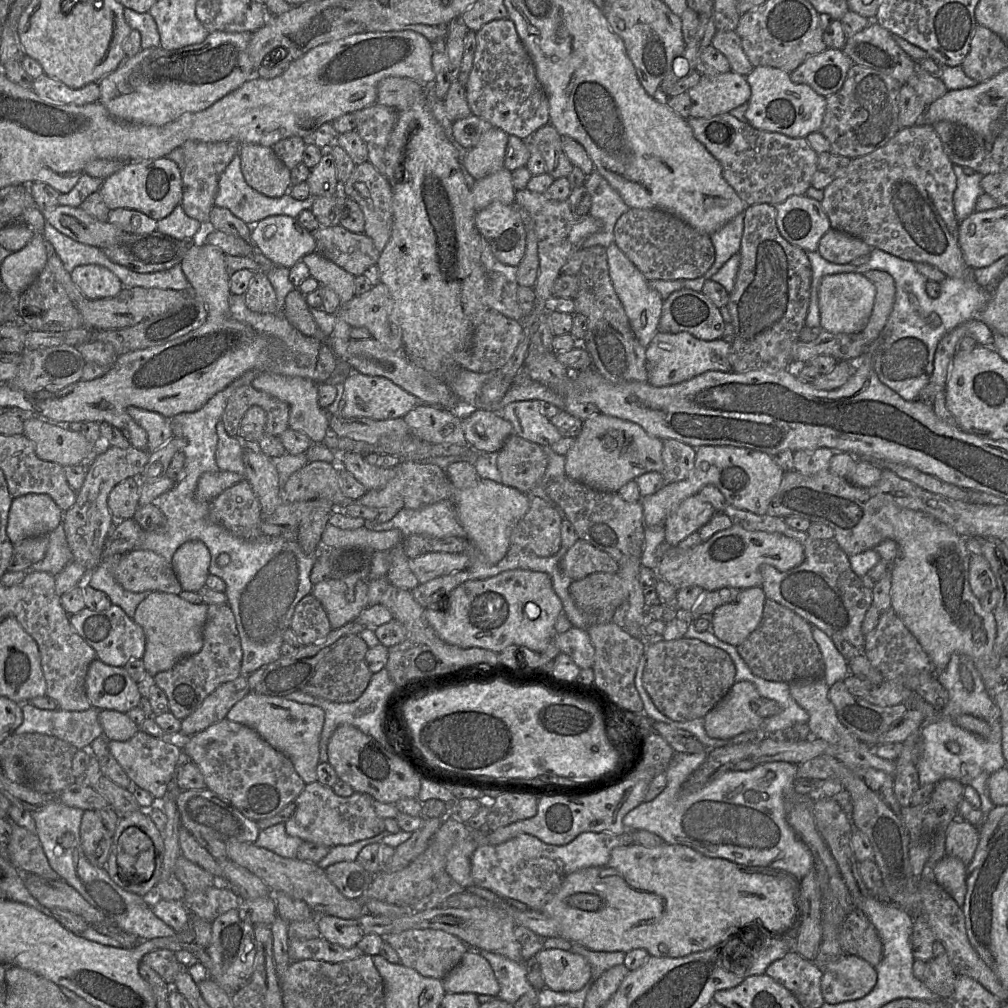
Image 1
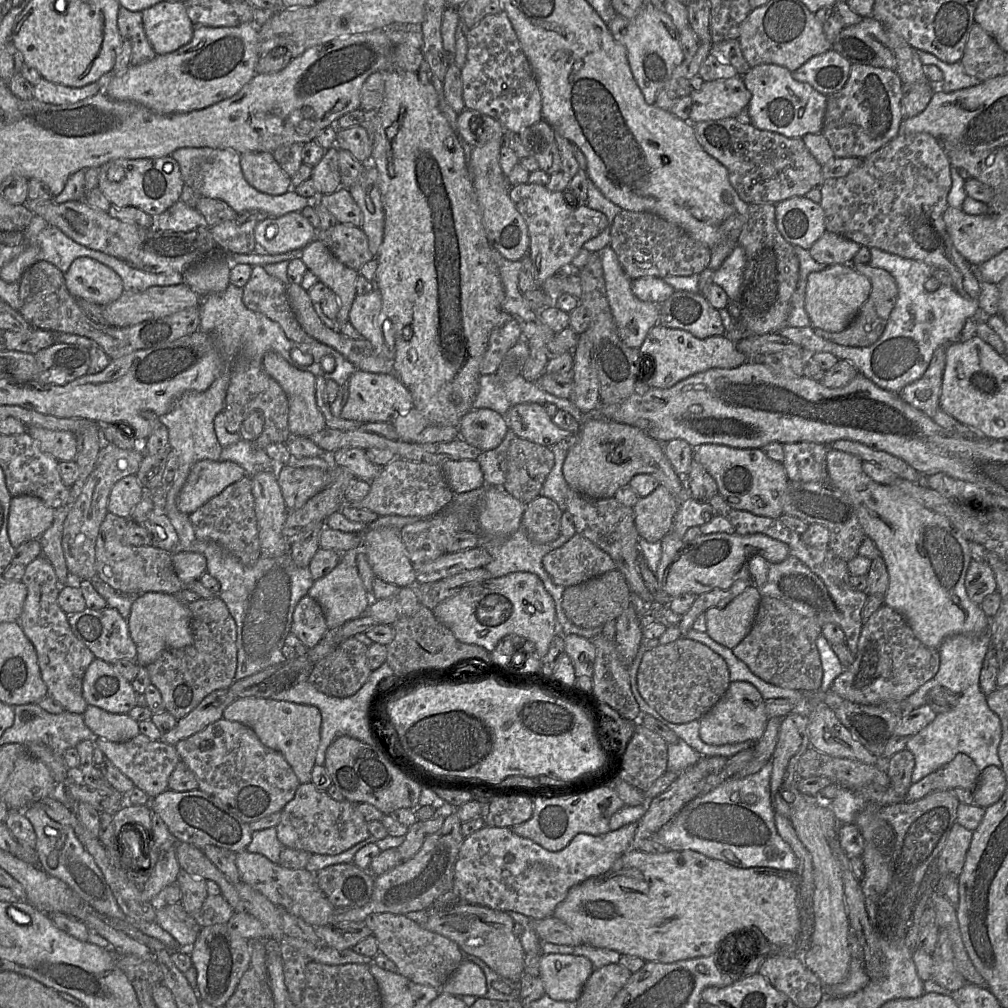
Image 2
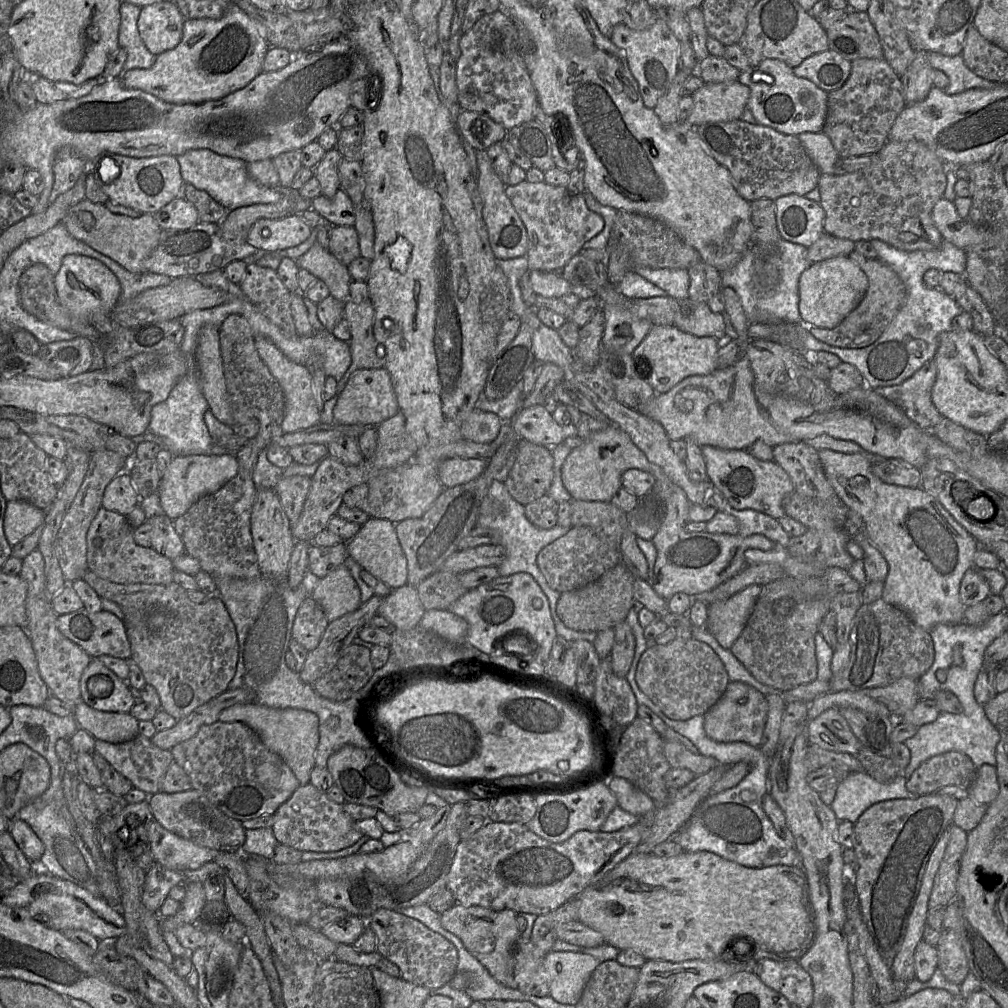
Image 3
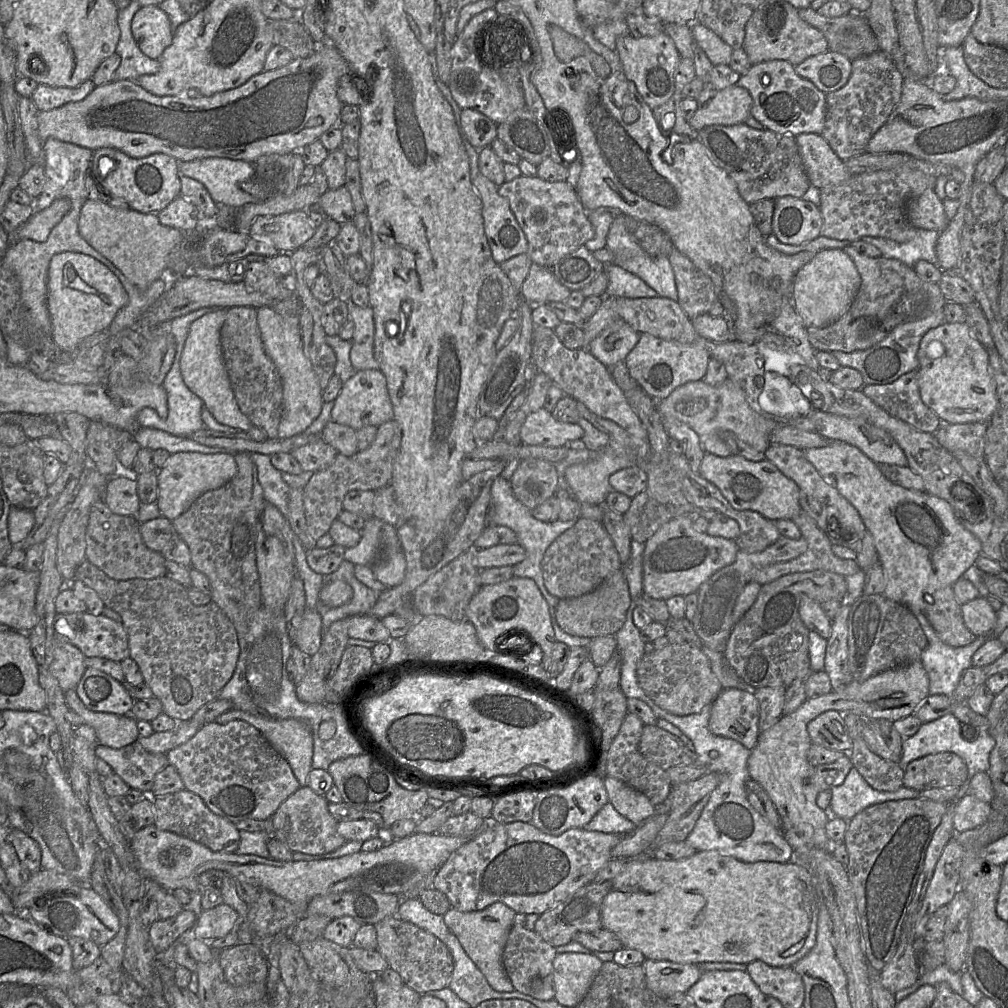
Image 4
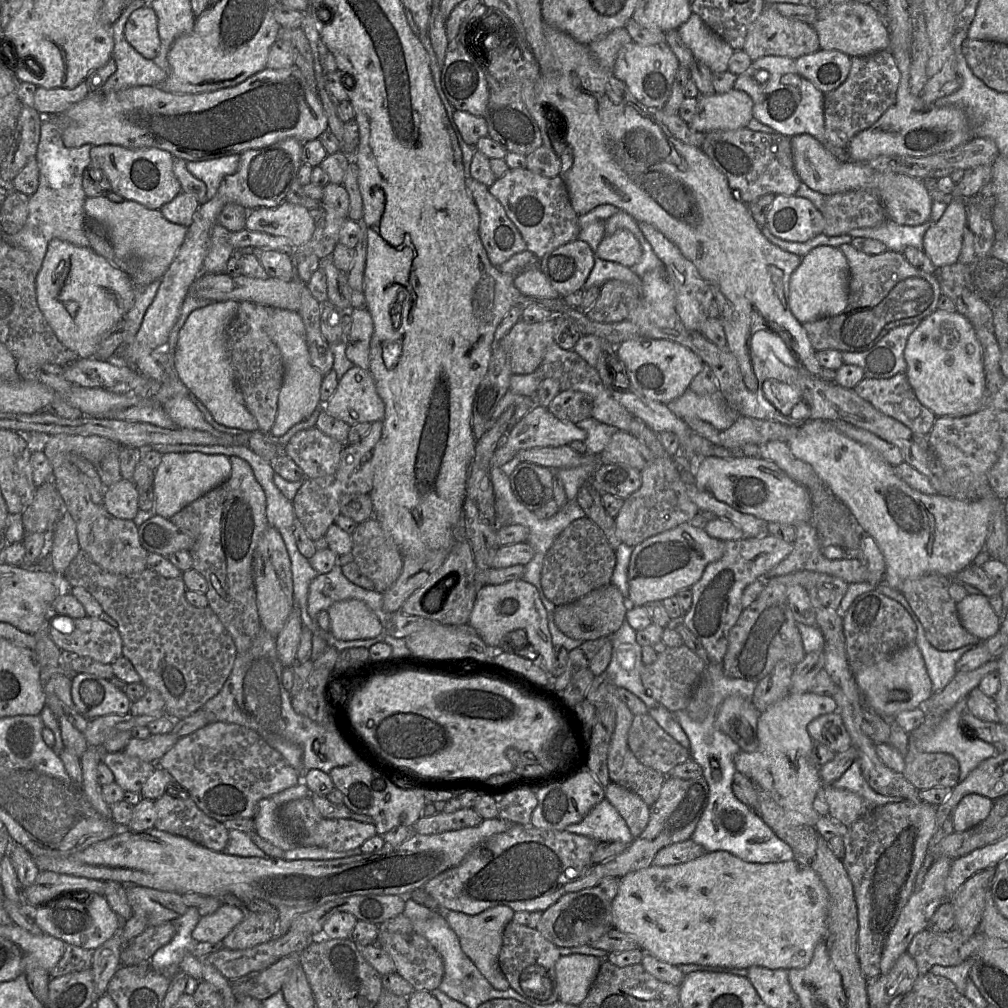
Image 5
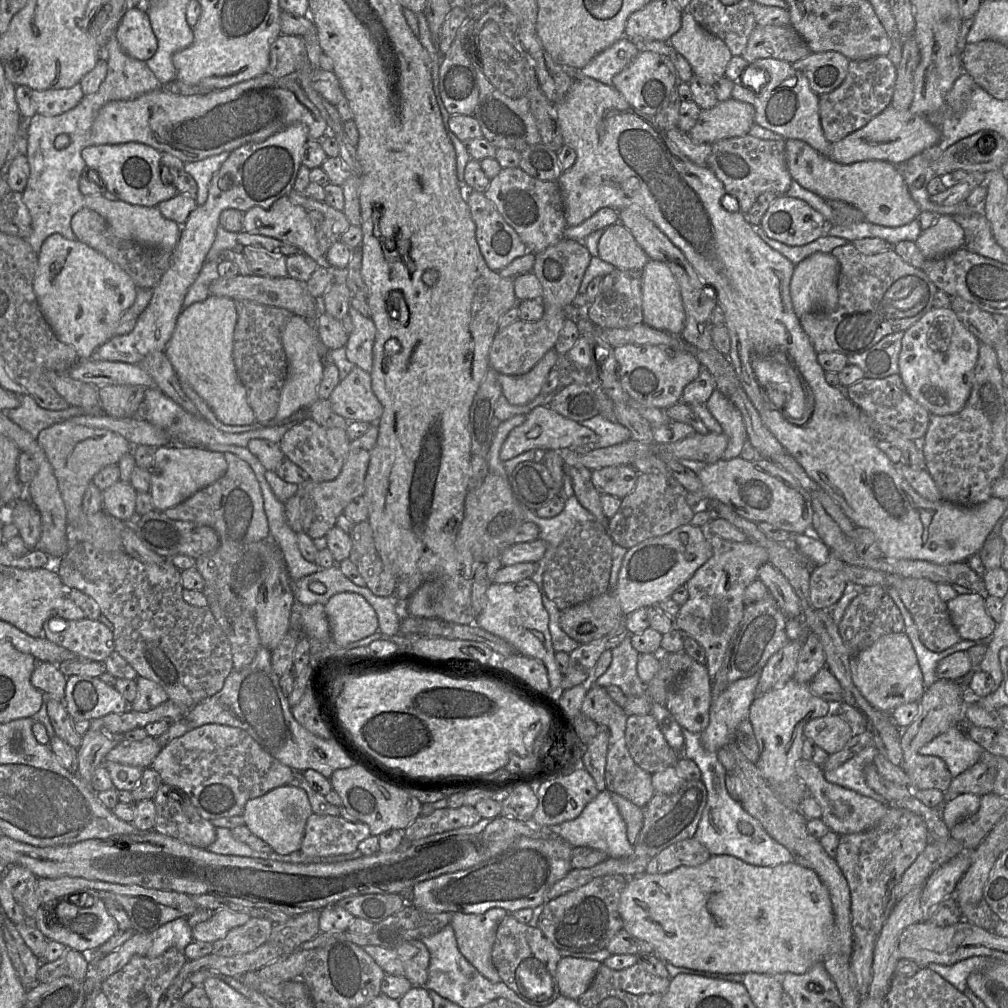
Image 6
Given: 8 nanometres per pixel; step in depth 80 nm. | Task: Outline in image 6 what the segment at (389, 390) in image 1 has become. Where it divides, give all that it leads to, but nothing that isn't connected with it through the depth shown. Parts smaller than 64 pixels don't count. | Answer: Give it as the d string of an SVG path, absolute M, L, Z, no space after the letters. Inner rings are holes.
M354 367L328 398L331 409L347 422L377 423L383 406L374 394L370 373Z

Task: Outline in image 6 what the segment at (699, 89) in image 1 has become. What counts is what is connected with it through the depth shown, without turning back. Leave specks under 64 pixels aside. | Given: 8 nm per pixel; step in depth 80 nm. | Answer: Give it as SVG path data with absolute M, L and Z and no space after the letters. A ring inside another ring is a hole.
M729 98L710 109L701 110L689 134L696 142L712 144L722 139L744 136L754 123L754 107Z

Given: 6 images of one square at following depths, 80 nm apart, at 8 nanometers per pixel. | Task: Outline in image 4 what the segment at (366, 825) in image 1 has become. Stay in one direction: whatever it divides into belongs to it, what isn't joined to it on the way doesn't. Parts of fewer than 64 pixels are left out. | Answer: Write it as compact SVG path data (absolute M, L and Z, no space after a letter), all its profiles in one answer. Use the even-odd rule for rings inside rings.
M300 786L285 799L269 819L272 836L284 843L291 851L310 855L335 851L346 840L337 832L338 821L328 810L329 802L308 786Z

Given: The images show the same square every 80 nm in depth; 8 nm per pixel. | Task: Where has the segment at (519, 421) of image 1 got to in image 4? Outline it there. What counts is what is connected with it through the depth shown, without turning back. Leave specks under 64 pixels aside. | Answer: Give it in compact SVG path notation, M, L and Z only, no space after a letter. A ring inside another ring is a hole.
M543 407L530 413L520 428L521 445L562 447L584 435L577 423L563 423Z

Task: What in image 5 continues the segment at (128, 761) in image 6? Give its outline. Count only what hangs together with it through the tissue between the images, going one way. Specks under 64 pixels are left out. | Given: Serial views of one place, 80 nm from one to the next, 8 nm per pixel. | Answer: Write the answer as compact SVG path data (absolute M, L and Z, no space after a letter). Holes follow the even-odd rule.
M172 733L151 734L145 739L132 738L122 751L142 761L156 763L178 739Z

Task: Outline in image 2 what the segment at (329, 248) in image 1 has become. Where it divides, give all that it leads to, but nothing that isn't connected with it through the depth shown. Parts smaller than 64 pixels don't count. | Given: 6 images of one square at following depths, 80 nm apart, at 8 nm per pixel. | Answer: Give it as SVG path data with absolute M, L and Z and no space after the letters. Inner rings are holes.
M337 223L328 230L317 230L316 239L321 240L341 263L356 271L376 258L369 250L366 234L357 226Z

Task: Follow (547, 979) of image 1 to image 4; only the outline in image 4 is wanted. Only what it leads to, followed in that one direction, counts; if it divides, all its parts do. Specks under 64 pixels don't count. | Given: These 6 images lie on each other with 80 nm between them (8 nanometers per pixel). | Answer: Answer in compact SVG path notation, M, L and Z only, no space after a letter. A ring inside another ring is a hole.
M557 953L553 961L554 999L563 1006L577 1007L587 994L603 962L592 954Z

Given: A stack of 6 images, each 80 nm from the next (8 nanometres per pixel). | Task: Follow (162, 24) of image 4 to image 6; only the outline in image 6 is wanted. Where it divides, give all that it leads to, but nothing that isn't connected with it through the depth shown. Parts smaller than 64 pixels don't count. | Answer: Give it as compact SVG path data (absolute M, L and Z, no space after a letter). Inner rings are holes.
M144 5L129 8L116 27L114 35L122 50L138 60L147 61L157 51L158 40Z

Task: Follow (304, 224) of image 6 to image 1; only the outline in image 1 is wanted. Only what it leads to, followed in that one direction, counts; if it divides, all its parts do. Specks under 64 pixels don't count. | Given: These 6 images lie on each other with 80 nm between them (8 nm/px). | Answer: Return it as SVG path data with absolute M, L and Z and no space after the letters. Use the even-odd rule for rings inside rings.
M276 215L264 218L251 228L251 241L255 250L268 258L275 266L291 268L305 255L316 251L312 232L305 229L296 218Z

